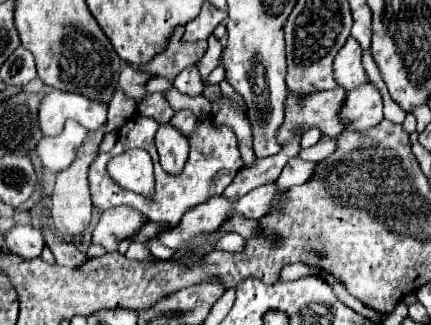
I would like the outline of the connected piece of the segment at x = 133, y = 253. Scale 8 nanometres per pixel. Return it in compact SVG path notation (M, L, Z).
M138 241L130 245L130 249L126 251L124 257L126 257L126 259L138 259L138 261L140 261L140 259L154 259L154 257L150 255L150 251L148 251L142 243L138 243Z

